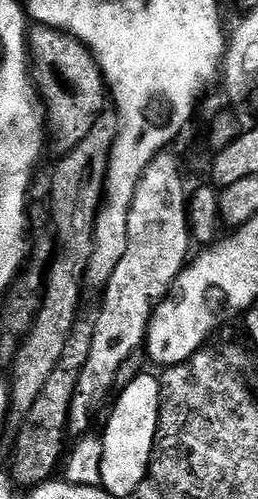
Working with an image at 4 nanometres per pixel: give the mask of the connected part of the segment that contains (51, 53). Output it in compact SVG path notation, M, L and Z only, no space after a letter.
M32 23L27 34L27 51L31 61L31 79L41 97L42 107L47 109L49 136L55 140L59 154L74 150L77 142L93 130L97 118L108 107L109 89L103 79L94 54L67 32L53 26Z

